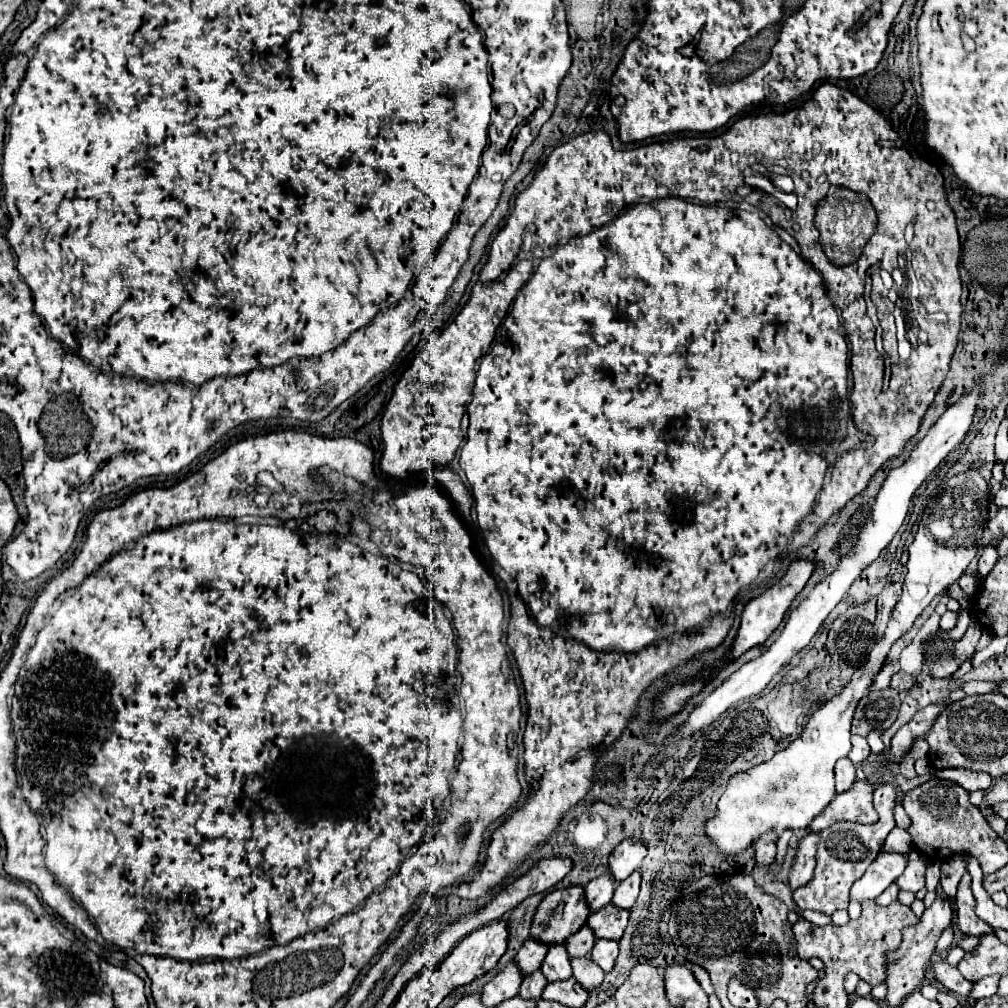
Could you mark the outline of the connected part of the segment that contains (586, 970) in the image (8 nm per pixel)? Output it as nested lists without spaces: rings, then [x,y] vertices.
[[[582,956],[582,958],[574,958],[572,960],[572,968],[574,968],[574,978],[580,980],[580,984],[590,992],[594,988],[598,988],[604,980],[604,972],[602,968],[590,958],[590,956]]]

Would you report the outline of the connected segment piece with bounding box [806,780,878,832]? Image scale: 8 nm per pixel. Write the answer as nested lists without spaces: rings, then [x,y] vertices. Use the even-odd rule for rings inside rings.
[[[858,780],[850,790],[836,794],[836,798],[826,806],[826,812],[822,812],[822,816],[816,816],[806,832],[822,832],[830,824],[842,820],[860,824],[874,824],[878,820],[878,814],[872,806],[868,780]]]

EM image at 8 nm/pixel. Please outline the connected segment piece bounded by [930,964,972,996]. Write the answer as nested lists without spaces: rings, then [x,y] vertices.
[[[932,964],[930,972],[934,974],[934,980],[940,982],[946,990],[950,990],[958,996],[968,996],[972,982],[962,980],[962,974],[958,972],[958,968],[954,968],[950,964]]]

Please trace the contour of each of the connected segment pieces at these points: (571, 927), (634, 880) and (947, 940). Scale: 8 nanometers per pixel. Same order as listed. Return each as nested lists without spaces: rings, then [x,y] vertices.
[[[582,886],[558,888],[546,894],[546,898],[540,902],[530,936],[548,946],[560,944],[570,934],[578,932],[586,924],[588,916],[590,908]]]
[[[632,872],[624,882],[620,882],[616,886],[616,892],[614,892],[614,898],[612,902],[618,906],[618,908],[632,908],[632,904],[636,902],[638,898],[638,890],[640,890],[640,872]]]
[[[948,927],[943,931],[943,933],[941,934],[941,936],[936,944],[937,951],[945,952],[951,947],[952,941],[954,939],[953,933],[954,933],[954,931],[953,931],[952,927]]]

